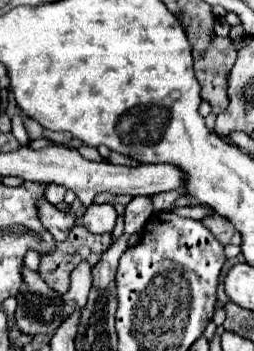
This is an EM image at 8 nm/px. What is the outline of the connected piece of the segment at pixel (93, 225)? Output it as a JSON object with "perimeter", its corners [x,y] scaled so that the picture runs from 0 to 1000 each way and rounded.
{"perimeter":[[[433,578],[409,584],[354,584],[323,618],[323,641],[354,658],[354,664],[409,664],[409,658],[441,658],[457,641],[457,595]]]}

